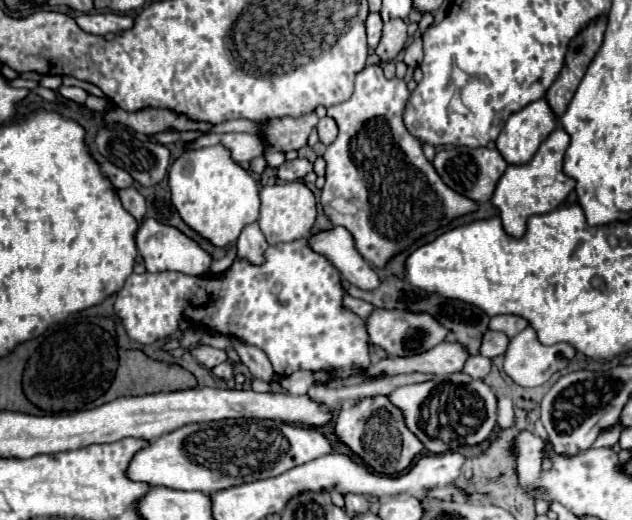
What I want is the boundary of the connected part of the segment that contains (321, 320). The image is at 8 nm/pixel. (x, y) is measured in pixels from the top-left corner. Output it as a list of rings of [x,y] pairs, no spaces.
[[[296,239],[292,243],[272,245],[272,247],[266,249],[264,257],[266,257],[266,263],[258,265],[258,267],[250,265],[248,261],[234,261],[232,269],[222,279],[216,279],[216,277],[190,277],[190,275],[174,273],[174,271],[172,273],[156,273],[156,275],[154,273],[142,273],[142,275],[132,273],[128,277],[128,281],[124,283],[124,287],[120,289],[118,297],[116,297],[114,309],[116,309],[118,317],[122,319],[128,335],[134,341],[138,341],[138,343],[154,343],[156,339],[170,337],[178,329],[178,319],[184,317],[184,319],[190,319],[192,323],[198,323],[198,325],[202,325],[202,327],[206,327],[210,331],[216,331],[216,333],[222,333],[222,335],[232,335],[232,337],[236,335],[240,339],[246,339],[248,343],[264,349],[266,355],[268,355],[268,359],[270,359],[270,363],[272,363],[272,367],[274,367],[274,373],[280,375],[280,377],[286,377],[286,375],[290,375],[290,373],[294,373],[298,369],[324,369],[324,365],[332,365],[336,369],[352,369],[352,365],[368,365],[370,355],[368,355],[368,333],[364,329],[364,319],[356,317],[354,313],[350,313],[350,311],[346,311],[342,307],[342,295],[344,295],[344,291],[342,291],[342,285],[340,285],[340,273],[338,273],[338,269],[324,255],[316,253],[310,247],[308,239]]]

